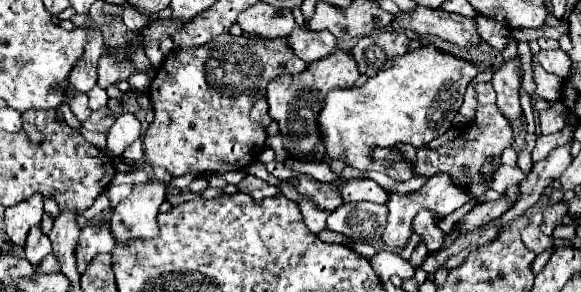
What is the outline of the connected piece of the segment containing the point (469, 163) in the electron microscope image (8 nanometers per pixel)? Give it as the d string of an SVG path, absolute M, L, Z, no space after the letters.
M477 83L475 93L477 93L477 113L469 125L461 127L461 135L443 143L439 149L425 149L425 147L415 149L411 145L397 145L395 149L373 149L375 161L379 159L383 161L383 165L393 165L393 159L389 155L397 153L399 157L411 163L415 177L431 179L431 175L437 175L437 173L451 173L451 181L455 181L457 185L467 185L467 183L471 185L471 193L473 193L471 201L477 201L489 187L485 181L479 183L479 165L483 165L487 157L495 157L495 169L493 169L495 173L501 167L503 149L513 145L513 135L511 135L511 125L495 105L495 91L491 83Z

